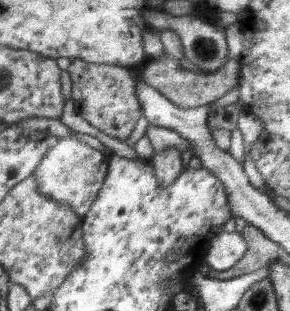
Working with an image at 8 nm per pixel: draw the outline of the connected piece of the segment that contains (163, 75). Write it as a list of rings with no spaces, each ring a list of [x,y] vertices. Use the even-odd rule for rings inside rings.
[[[163,30],[160,32],[160,40],[164,47],[162,56],[158,59],[149,59],[141,65],[143,79],[156,90],[159,90],[166,98],[169,98],[176,106],[180,108],[196,108],[197,106],[208,105],[218,98],[221,98],[232,90],[240,80],[240,63],[239,59],[230,59],[215,73],[204,74],[194,73],[188,69],[184,69],[178,59],[184,56],[184,46],[181,38],[173,30]]]

